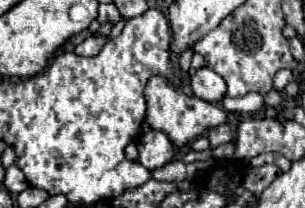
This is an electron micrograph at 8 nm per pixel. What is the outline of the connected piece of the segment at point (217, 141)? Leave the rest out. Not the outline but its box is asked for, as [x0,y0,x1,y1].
[207,125,235,147]

